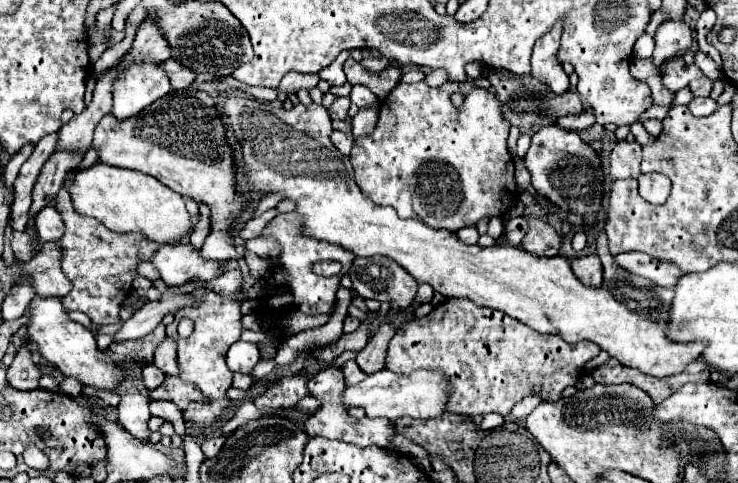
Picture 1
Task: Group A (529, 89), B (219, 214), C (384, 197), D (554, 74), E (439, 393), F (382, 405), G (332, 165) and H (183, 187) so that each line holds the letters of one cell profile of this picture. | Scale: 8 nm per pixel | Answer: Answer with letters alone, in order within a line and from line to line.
A
B H
C
D
E F
G

